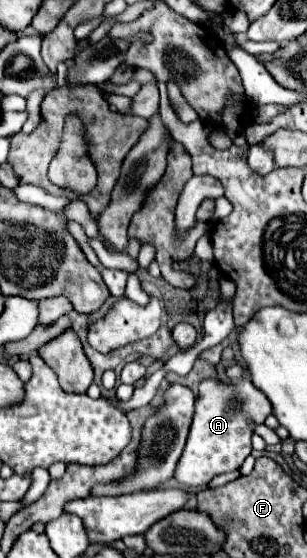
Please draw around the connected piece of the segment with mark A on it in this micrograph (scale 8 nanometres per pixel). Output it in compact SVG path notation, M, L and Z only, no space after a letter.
M247 373L243 375L243 379L233 381L233 385L225 385L213 379L201 381L193 425L189 431L185 451L177 463L175 479L187 487L205 487L215 475L239 469L245 457L251 453L253 431L249 429L247 419L263 423L269 413L271 413L269 399L253 387Z

